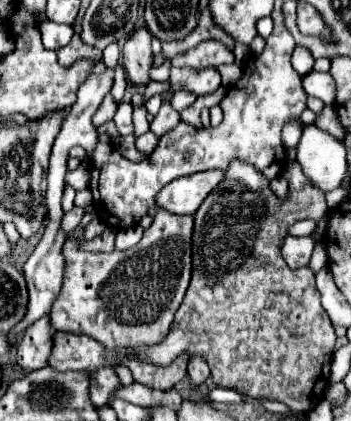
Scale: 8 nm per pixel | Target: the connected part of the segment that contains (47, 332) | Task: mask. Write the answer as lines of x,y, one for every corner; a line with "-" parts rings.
48,314
42,316
38,322
34,322
22,336
18,344
18,366
26,372
38,370
46,366
46,360
52,350
52,328
48,322

